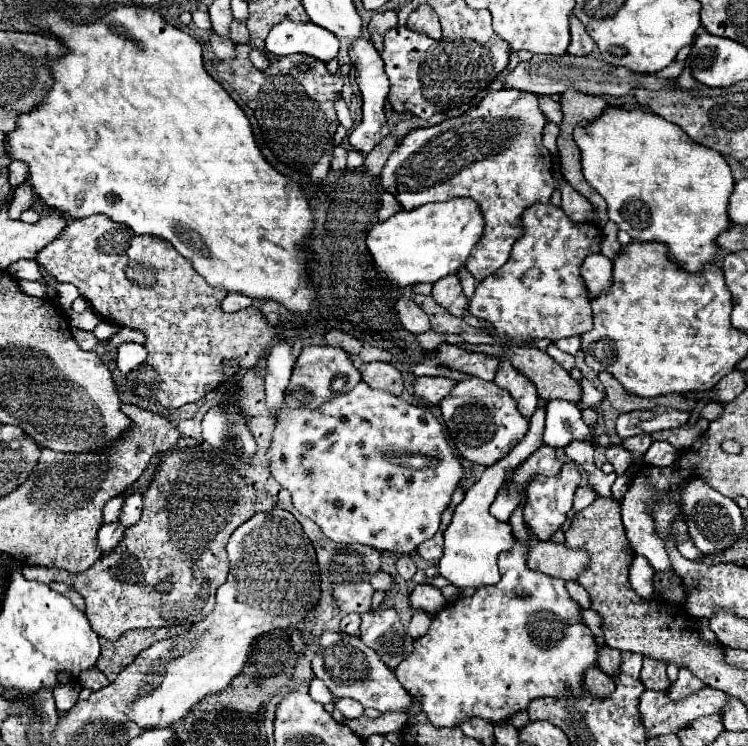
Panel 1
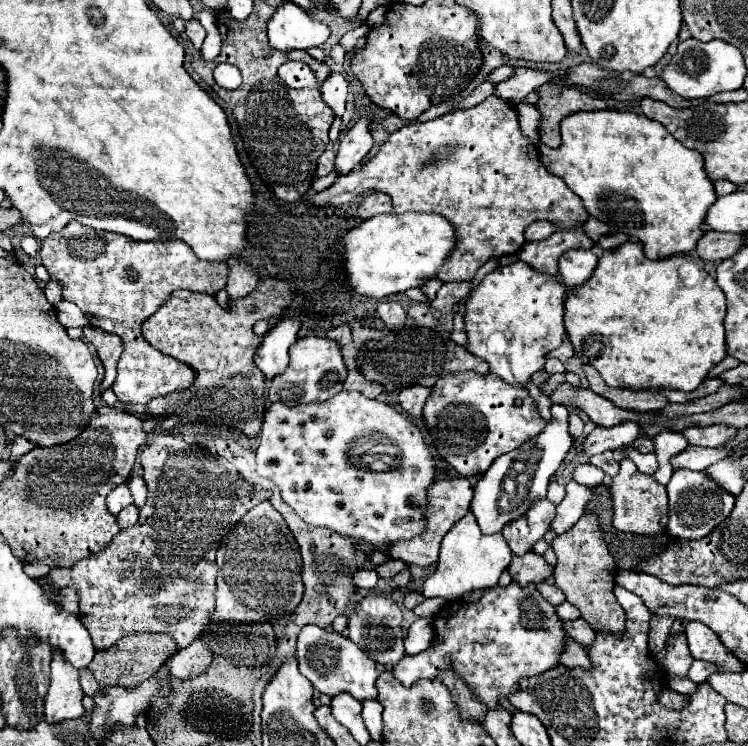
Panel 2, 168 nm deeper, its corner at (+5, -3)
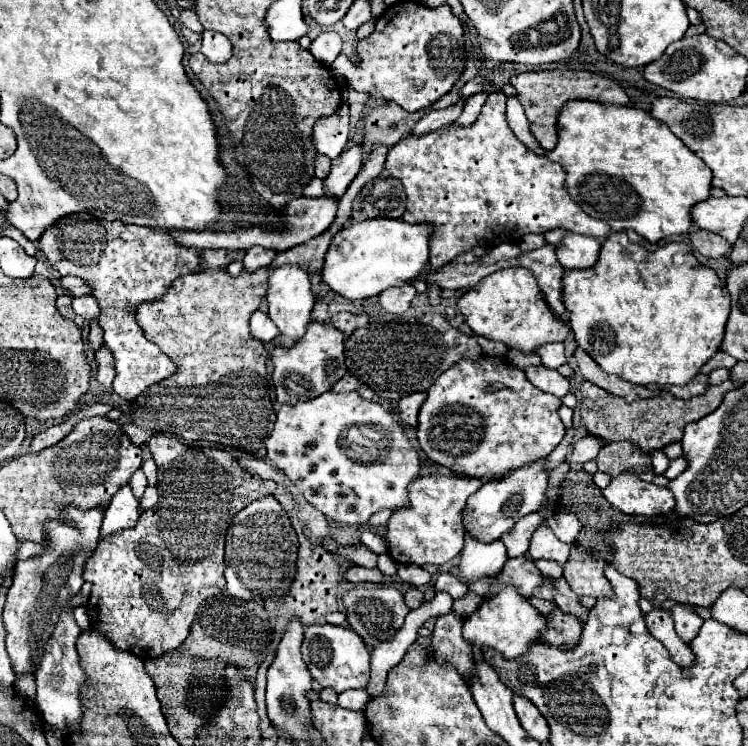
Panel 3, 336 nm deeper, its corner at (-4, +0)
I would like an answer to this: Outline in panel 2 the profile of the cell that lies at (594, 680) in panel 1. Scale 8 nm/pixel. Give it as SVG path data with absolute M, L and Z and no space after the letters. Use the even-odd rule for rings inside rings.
M566 638L564 642L564 650L560 654L560 664L574 668L574 666L582 666L582 668L590 668L590 660L586 654L586 648L582 644L578 644L576 640Z

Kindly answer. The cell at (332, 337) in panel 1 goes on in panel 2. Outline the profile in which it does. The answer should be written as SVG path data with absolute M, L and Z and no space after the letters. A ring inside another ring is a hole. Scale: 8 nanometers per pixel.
M340 324L336 328L330 328L326 332L326 336L332 338L334 342L338 342L338 344L350 344L352 342L352 332L350 332L350 328L346 324Z

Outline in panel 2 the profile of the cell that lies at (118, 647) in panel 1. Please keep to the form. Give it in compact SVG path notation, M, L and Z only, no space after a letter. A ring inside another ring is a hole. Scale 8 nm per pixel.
M130 634L120 638L114 646L106 650L98 650L94 660L90 662L88 670L94 674L100 688L106 686L138 686L146 682L154 670L158 670L174 652L176 652L174 640L166 634Z

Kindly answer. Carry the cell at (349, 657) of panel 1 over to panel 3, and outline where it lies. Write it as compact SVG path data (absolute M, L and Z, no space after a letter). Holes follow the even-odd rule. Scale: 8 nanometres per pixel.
M317 623L307 627L301 653L311 677L323 687L331 687L337 693L343 693L347 689L365 689L369 685L371 651L363 643L363 639L349 627L337 627L329 623Z

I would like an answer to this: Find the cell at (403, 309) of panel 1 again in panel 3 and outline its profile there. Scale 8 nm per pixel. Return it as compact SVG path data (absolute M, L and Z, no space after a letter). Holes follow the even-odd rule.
M411 283L401 287L391 287L379 295L379 303L389 313L405 313L411 307L411 299L415 297L415 287Z

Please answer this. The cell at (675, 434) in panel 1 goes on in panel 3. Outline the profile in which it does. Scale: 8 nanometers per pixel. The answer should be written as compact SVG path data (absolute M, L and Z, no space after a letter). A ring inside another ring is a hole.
M629 441L605 445L597 457L597 465L599 471L609 473L611 477L617 477L623 471L635 471L643 481L652 482L655 476L651 467L651 455Z

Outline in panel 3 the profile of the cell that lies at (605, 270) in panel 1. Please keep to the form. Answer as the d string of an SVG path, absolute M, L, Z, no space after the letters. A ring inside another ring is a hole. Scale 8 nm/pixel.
M567 233L565 239L557 245L557 259L565 267L565 271L589 269L591 265L595 265L599 257L599 249L601 249L601 241L595 241L595 237Z

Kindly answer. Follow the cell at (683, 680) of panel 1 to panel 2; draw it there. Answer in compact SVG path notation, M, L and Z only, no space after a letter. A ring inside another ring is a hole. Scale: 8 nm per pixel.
M684 632L670 636L666 640L666 646L654 658L662 668L666 668L666 672L686 676L692 664L692 656L688 652L688 642L686 642Z

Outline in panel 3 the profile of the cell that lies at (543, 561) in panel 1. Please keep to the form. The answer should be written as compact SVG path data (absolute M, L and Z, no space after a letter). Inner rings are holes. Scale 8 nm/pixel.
M527 555L521 557L513 557L507 561L503 573L495 577L495 585L493 585L493 595L497 595L501 589L506 586L515 585L517 591L523 597L531 597L533 589L539 587L543 583L543 575L537 569L535 561L529 559Z

